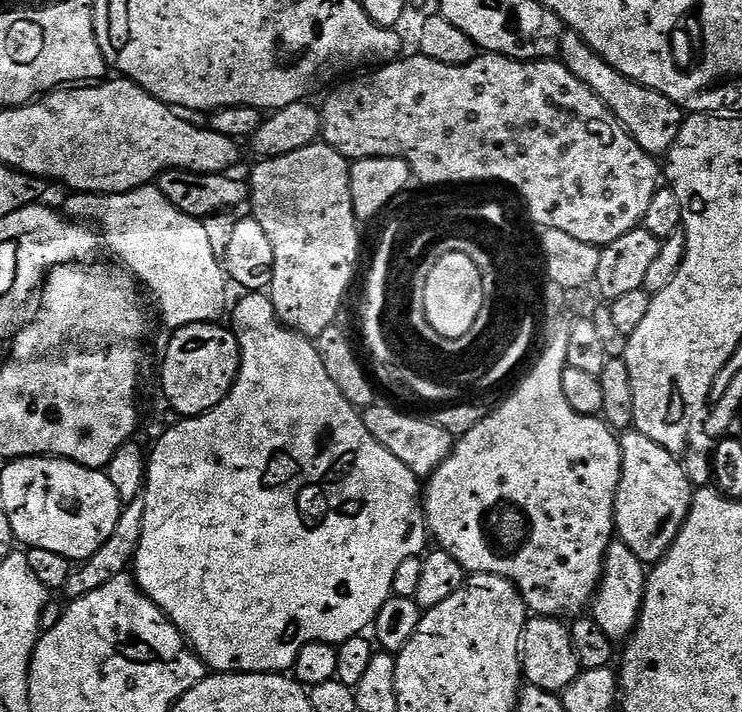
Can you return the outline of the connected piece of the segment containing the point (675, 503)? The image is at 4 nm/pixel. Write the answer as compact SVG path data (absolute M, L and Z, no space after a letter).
M628 430L620 436L620 451L623 452L622 474L620 475L620 485L616 495L616 530L615 535L619 543L630 546L634 554L645 566L655 566L659 564L668 551L672 548L672 543L678 538L682 526L688 517L688 511L692 508L692 497L694 487L692 480L684 473L684 468L679 459L667 452L658 442L646 438L646 434L635 430Z

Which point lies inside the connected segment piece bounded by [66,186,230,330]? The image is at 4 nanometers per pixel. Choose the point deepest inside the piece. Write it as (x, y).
(170, 252)

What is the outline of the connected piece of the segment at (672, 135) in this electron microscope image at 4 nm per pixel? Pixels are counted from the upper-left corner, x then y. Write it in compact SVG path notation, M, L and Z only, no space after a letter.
M565 31L558 59L566 66L566 70L570 70L570 74L574 74L574 78L586 82L586 86L590 86L590 90L594 90L594 94L602 98L602 102L620 119L620 125L634 142L638 142L638 146L642 146L642 150L660 158L674 146L680 127L686 119L686 113L677 104L670 102L670 98L618 74L618 70L614 70L610 62L603 60L577 32Z

